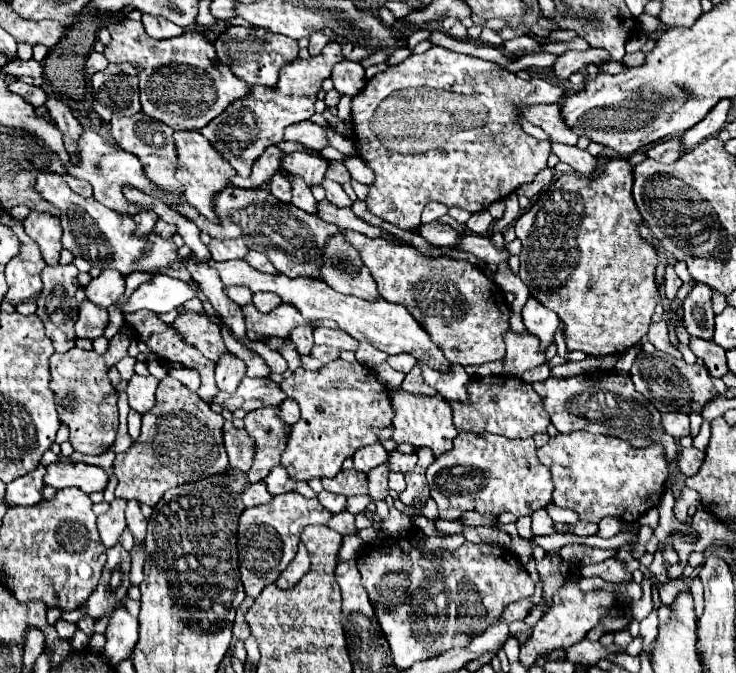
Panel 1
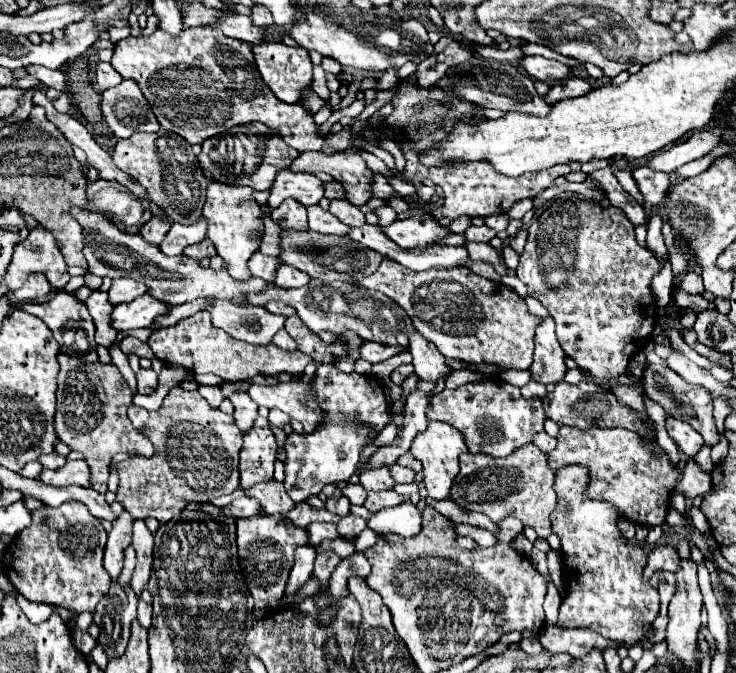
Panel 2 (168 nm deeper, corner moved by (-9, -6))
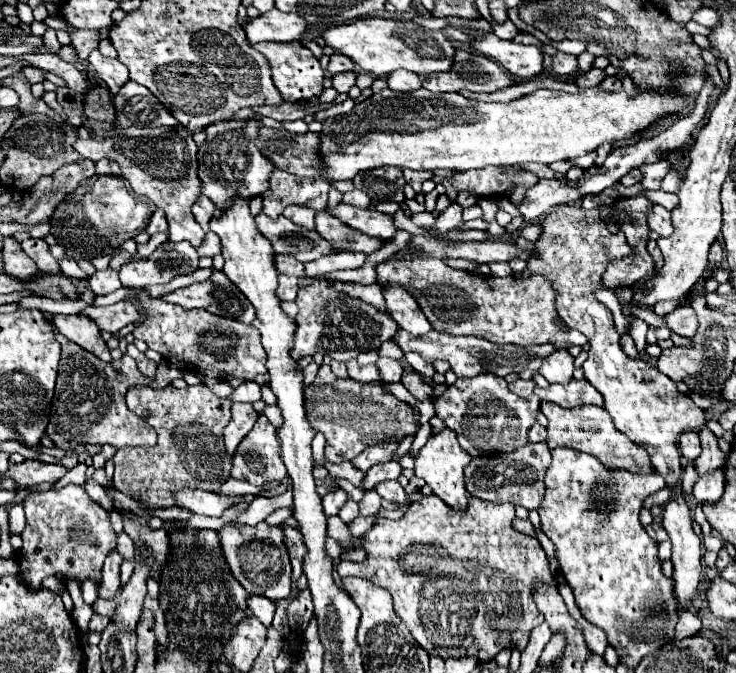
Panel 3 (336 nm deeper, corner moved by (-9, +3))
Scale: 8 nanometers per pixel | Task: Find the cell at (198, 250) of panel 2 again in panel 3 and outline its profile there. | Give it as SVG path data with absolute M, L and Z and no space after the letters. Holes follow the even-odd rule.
M207 232L207 238L205 238L205 246L201 246L201 250L197 250L201 256L217 256L221 254L221 242L217 238L217 234L213 232Z

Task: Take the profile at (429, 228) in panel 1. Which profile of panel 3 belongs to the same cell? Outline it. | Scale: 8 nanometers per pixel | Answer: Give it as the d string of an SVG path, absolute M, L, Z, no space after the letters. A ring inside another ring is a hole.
M339 202L335 208L329 208L329 214L339 218L349 228L369 236L377 236L381 240L391 240L397 232L397 228L393 226L393 216L381 214L373 208L357 208L357 206Z

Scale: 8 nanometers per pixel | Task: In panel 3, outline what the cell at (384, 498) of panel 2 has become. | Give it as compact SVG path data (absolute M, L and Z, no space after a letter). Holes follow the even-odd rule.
M375 490L365 492L363 500L359 502L359 514L361 516L373 516L373 514L377 514L379 508L381 508L381 496Z

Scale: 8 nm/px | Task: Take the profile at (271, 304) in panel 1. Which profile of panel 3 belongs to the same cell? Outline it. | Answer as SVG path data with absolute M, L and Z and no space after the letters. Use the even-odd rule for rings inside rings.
M287 274L279 276L277 298L281 298L281 300L295 300L297 298L297 290L299 290L299 278L287 276Z

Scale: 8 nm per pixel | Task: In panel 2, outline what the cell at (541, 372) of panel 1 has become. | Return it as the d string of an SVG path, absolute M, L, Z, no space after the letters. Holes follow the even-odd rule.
M531 381L531 383L527 383L525 387L521 387L521 393L523 393L525 397L533 397L533 395L545 397L545 395L547 395L547 387L545 387L543 383L539 383L539 381Z

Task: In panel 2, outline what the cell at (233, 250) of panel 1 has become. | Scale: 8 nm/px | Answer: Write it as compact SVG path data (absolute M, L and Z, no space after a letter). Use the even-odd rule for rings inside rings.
M255 253L251 259L249 259L249 271L255 275L255 277L261 277L265 281L273 281L273 271L279 267L281 261L273 259L273 257L267 257L263 253Z

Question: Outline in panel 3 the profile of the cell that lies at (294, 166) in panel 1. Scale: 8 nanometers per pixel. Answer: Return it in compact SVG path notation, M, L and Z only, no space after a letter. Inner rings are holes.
M273 170L273 174L269 176L269 188L261 196L263 214L275 220L277 216L281 216L285 206L291 204L325 210L329 188L329 182L309 182L309 178L297 178L285 170Z

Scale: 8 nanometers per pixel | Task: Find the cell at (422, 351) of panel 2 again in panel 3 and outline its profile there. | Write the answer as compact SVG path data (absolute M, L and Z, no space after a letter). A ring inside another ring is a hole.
M383 286L383 296L385 296L385 308L393 316L393 320L399 324L399 328L411 332L413 336L421 336L431 330L429 320L421 312L421 306L413 298L409 290L403 286Z

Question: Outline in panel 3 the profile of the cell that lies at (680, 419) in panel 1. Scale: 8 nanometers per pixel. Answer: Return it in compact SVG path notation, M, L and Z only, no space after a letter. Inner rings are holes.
M689 432L689 434L681 434L679 438L679 450L681 450L681 456L689 462L693 462L699 454L701 454L701 442L699 442L699 436Z

